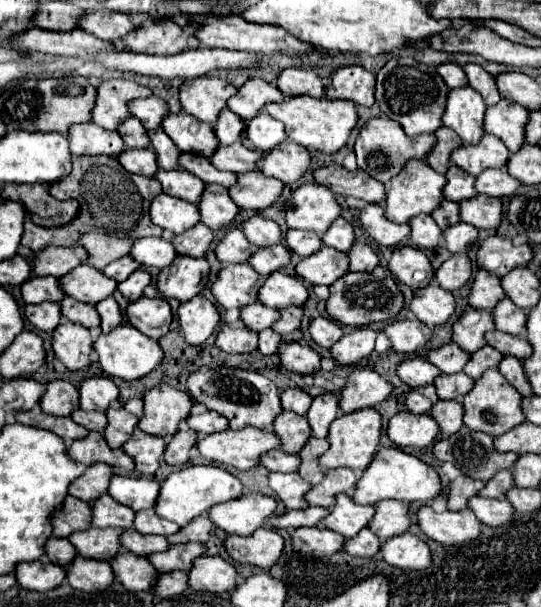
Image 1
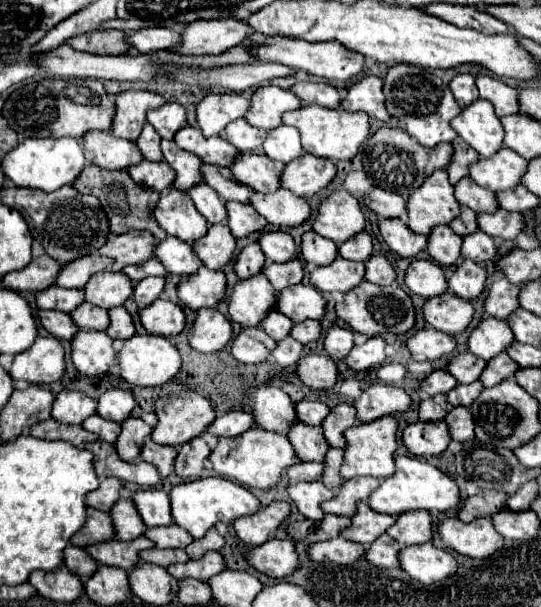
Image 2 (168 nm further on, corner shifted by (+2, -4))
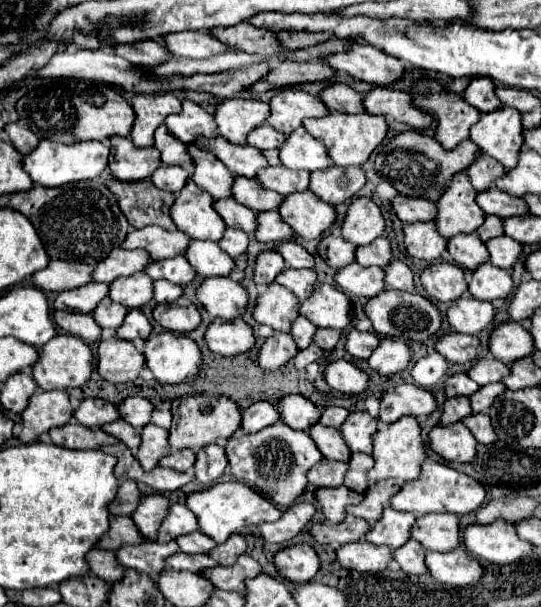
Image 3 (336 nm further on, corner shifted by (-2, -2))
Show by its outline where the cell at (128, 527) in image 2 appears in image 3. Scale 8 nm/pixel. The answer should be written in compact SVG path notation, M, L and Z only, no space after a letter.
M161 493L141 495L141 499L137 503L137 509L131 513L131 519L135 521L139 533L147 541L155 541L157 539L159 519L163 519L165 511L167 511L167 499Z

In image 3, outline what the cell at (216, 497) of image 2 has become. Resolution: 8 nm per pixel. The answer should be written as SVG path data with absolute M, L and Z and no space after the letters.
M237 481L217 483L209 489L189 493L185 505L191 511L195 511L195 517L199 521L199 531L209 535L215 543L223 543L231 533L239 533L247 525L259 525L259 523L275 521L275 519L281 517L281 511L273 503L263 499L251 487L247 487L243 483L237 483Z

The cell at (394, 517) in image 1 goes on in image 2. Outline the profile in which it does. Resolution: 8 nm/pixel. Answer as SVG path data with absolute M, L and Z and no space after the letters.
M407 511L397 517L397 523L387 529L403 547L423 545L433 539L433 517L427 511Z

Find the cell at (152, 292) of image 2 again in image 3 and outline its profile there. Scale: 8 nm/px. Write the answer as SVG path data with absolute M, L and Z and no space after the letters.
M163 279L153 281L153 299L157 303L171 303L181 293L183 293L183 287L181 285L175 285L175 283L169 283L169 281L163 281Z

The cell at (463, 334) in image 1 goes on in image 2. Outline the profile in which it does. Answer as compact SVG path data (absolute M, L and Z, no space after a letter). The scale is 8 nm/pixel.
M485 317L469 337L469 351L489 361L491 357L503 353L507 345L511 345L513 341L515 341L515 335L511 333L511 327L507 325L507 321Z

